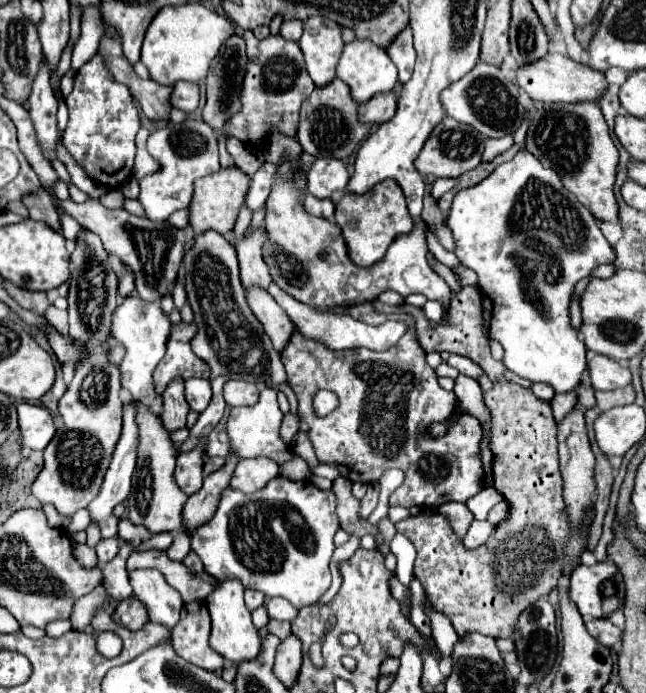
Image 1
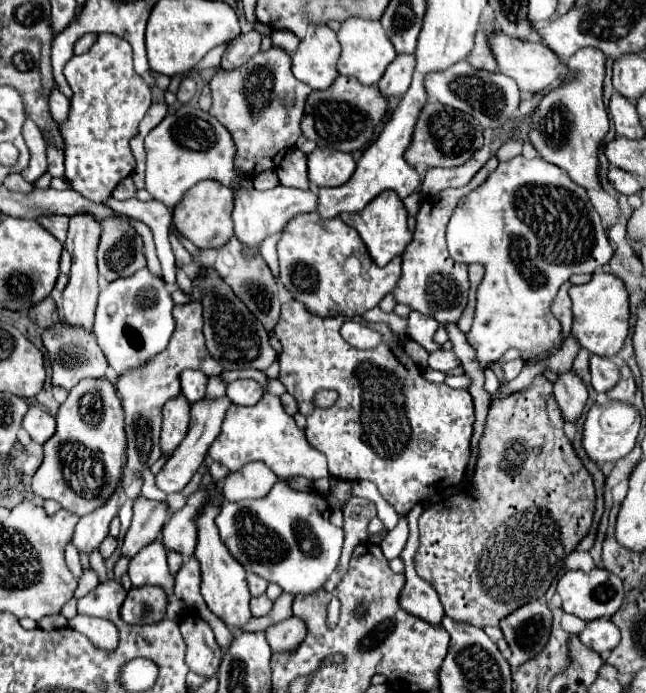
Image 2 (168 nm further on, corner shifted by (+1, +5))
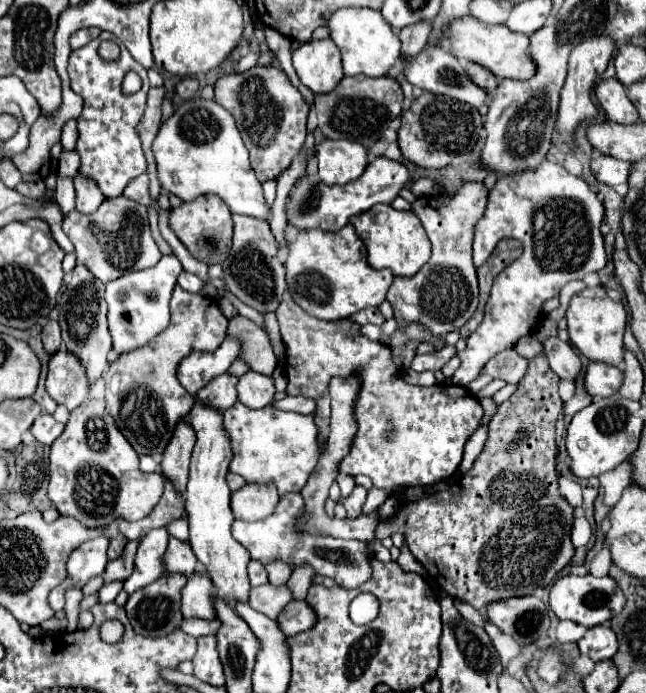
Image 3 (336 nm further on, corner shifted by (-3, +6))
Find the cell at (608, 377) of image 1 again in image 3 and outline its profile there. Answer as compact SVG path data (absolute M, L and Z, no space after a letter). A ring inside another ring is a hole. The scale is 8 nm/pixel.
M591 362L587 366L585 386L593 398L605 398L615 394L621 382L623 382L623 372L615 366L607 366L603 362Z

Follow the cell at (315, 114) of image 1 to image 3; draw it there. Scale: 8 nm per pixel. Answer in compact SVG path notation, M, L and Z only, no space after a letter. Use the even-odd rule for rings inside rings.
M345 76L335 90L329 94L315 96L315 110L319 118L319 130L329 140L351 140L363 146L373 146L385 126L395 120L401 112L403 92L395 78L367 78L367 76Z

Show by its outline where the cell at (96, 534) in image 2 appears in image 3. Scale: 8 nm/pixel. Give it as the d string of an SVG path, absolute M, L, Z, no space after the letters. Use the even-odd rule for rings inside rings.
M97 536L73 550L67 562L67 572L73 580L77 580L77 588L81 588L91 576L103 574L107 564L107 546L109 540L105 536Z

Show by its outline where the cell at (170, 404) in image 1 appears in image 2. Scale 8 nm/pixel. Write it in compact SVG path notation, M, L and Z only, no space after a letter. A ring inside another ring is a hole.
M179 395L163 407L163 431L161 431L161 451L171 457L179 443L185 439L189 427L189 401Z

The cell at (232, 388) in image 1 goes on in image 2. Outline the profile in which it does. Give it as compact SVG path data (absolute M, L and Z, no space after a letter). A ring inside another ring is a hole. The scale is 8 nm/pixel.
M237 379L227 385L227 397L235 405L255 405L263 397L263 387L253 379Z

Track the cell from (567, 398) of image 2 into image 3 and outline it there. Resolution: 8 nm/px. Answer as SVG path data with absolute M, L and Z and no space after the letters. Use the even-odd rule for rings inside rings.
M557 336L547 338L545 340L545 356L547 356L553 372L561 380L569 380L569 382L577 380L577 376L581 372L581 360L569 344L561 342Z

